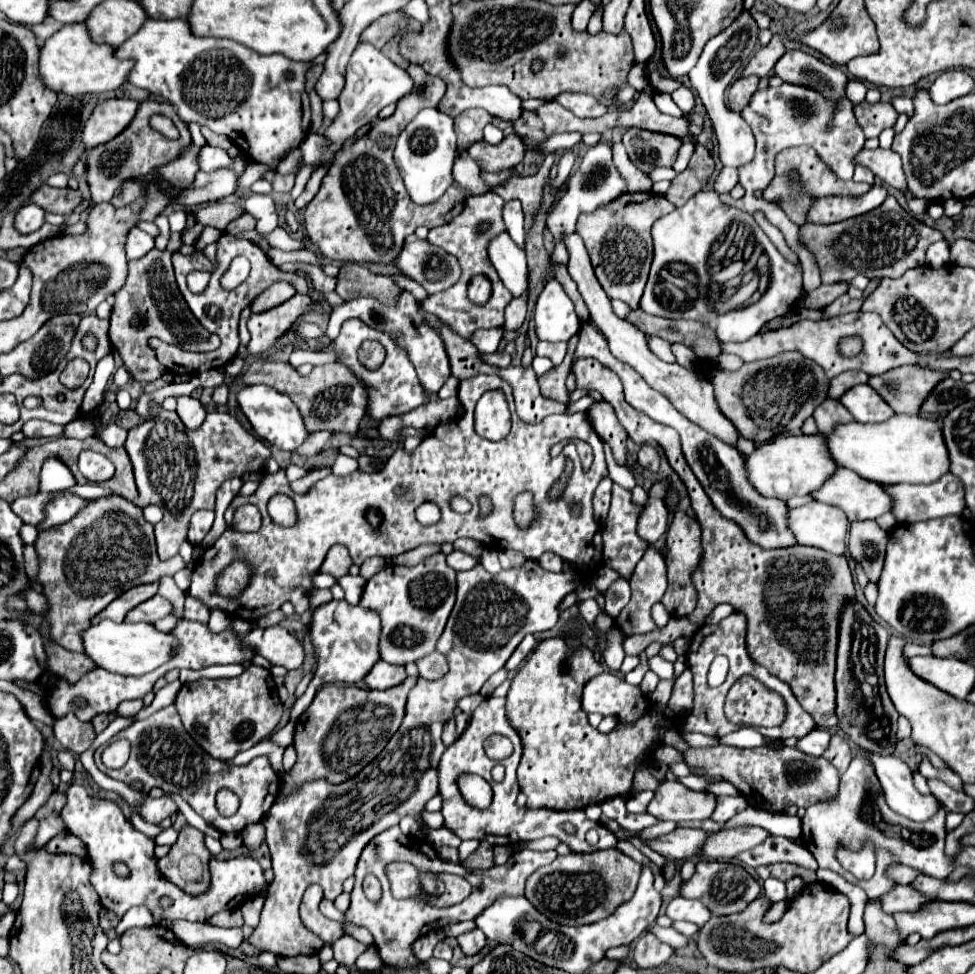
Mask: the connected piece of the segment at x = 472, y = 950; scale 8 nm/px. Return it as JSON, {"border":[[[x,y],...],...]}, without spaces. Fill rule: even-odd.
{"border":[[[472,929],[468,933],[462,933],[462,935],[456,937],[456,941],[458,941],[460,949],[470,957],[480,953],[486,945],[486,937],[484,937],[484,933],[480,933],[480,929]]]}

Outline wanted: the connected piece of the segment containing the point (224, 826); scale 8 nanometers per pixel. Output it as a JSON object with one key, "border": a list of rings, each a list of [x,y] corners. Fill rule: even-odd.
{"border":[[[168,705],[148,719],[140,719],[130,727],[116,733],[112,739],[128,739],[132,743],[132,753],[128,763],[122,769],[108,769],[100,761],[102,747],[96,749],[94,761],[102,773],[122,781],[126,785],[142,783],[142,793],[148,793],[152,787],[160,787],[164,793],[180,795],[202,819],[214,825],[220,833],[240,833],[244,827],[258,823],[280,793],[280,779],[270,767],[266,756],[258,756],[246,765],[228,765],[226,761],[212,759],[184,729],[176,707]],[[220,789],[230,789],[240,797],[240,809],[232,817],[222,817],[216,809],[216,793]]]}

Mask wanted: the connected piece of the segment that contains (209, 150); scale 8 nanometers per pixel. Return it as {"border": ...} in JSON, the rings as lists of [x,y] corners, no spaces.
{"border":[[[202,147],[200,149],[200,171],[212,171],[212,169],[220,169],[220,167],[230,167],[232,159],[228,157],[228,153],[220,147]]]}

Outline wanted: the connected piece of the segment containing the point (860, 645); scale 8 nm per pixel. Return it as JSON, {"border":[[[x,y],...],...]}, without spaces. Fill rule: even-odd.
{"border":[[[852,601],[840,617],[840,645],[836,661],[836,715],[838,727],[848,735],[852,743],[870,753],[890,755],[896,749],[896,721],[894,709],[884,683],[884,653],[890,633],[880,627],[870,613]]]}

